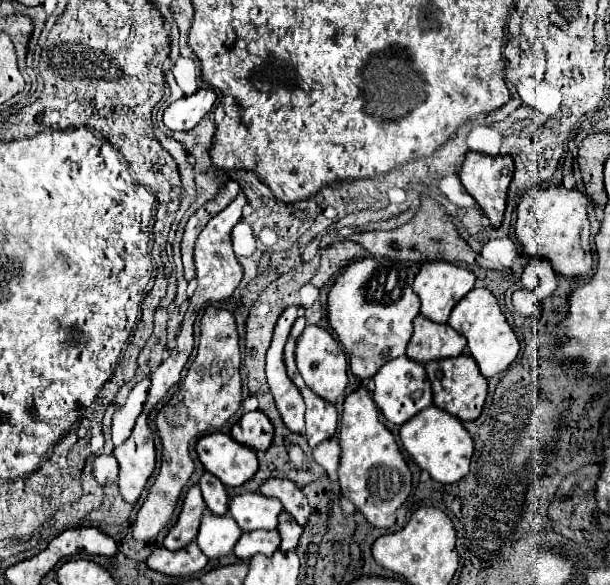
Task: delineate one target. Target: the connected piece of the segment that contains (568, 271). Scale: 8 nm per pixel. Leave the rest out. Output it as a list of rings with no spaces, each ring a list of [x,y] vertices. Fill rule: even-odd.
[[[535,187],[527,191],[517,205],[515,237],[529,257],[547,259],[555,273],[563,277],[589,275],[593,269],[591,247],[589,247],[589,219],[587,219],[587,197],[577,189],[557,187]]]

